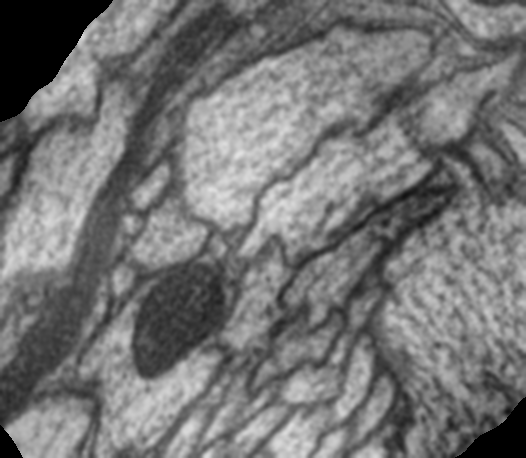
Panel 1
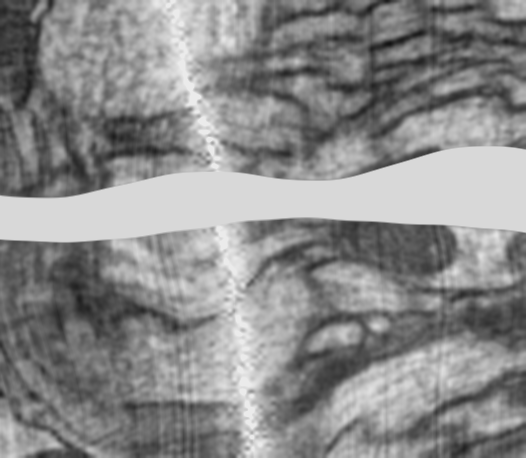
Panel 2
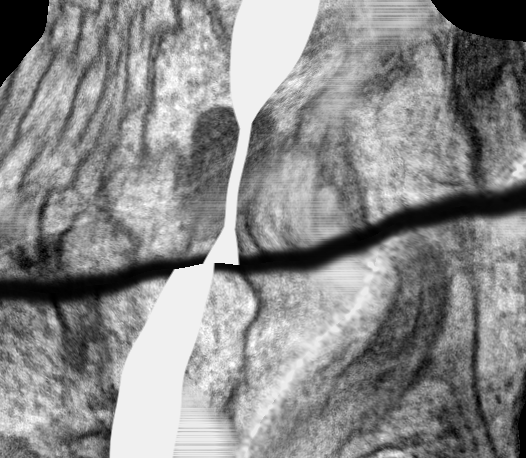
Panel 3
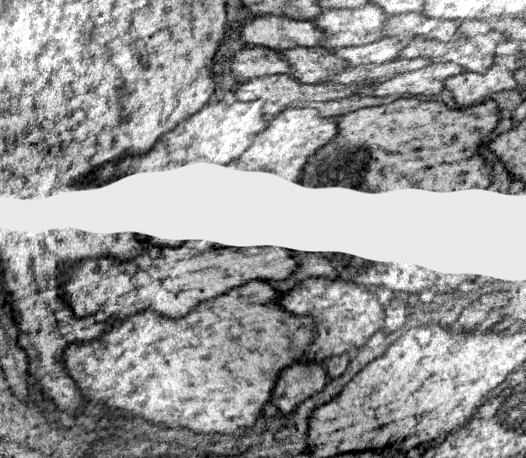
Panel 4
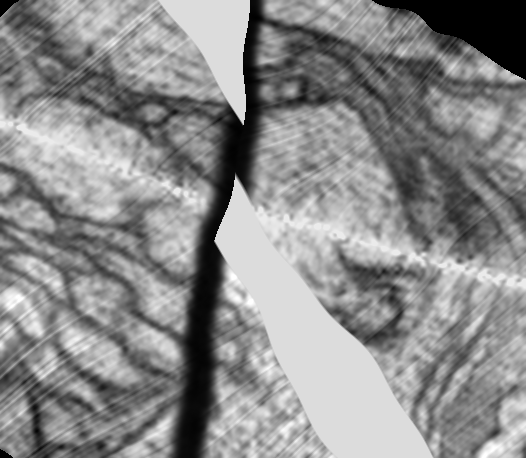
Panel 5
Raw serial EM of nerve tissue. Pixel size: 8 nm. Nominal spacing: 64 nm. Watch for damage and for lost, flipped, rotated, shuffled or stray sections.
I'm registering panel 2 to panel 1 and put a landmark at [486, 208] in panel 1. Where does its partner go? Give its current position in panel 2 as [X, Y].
[80, 95]

